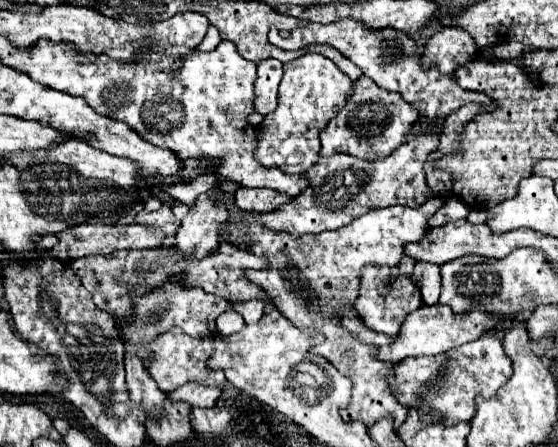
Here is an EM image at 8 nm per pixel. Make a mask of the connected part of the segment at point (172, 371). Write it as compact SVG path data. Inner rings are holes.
M174 327L174 329L154 337L150 341L148 353L150 353L148 371L150 371L152 379L158 383L158 389L164 393L170 393L174 385L184 385L186 381L208 383L208 385L218 385L218 387L226 385L226 377L222 375L222 371L212 371L206 367L206 361L214 355L214 341L212 339L190 337L184 331L180 331L178 327Z

